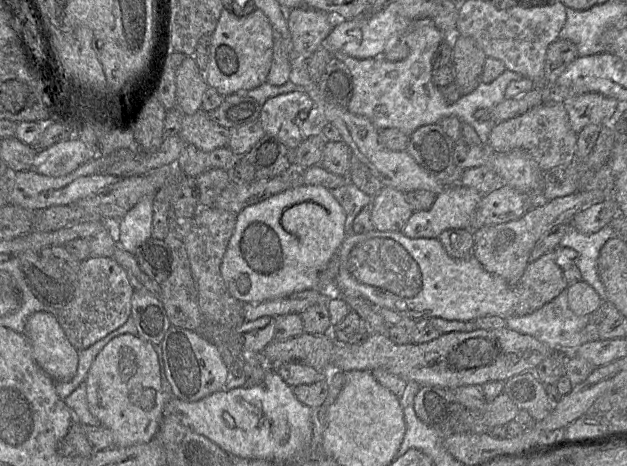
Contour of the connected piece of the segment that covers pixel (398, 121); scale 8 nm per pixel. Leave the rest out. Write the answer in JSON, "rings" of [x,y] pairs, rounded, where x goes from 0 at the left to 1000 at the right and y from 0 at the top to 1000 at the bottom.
{"rings":[[[673,39],[662,41],[651,69],[644,75],[644,88],[652,101],[652,118],[641,131],[624,133],[609,122],[571,127],[545,112],[531,114],[530,122],[544,131],[557,148],[561,163],[563,202],[553,227],[555,238],[561,245],[574,247],[589,255],[603,279],[632,275],[651,292],[671,270],[699,266],[699,262],[708,251],[726,249],[735,264],[742,262],[751,268],[764,292],[770,318],[780,318],[783,320],[783,330],[788,328],[778,300],[785,277],[793,264],[783,255],[778,260],[764,260],[758,253],[756,245],[762,234],[770,232],[783,238],[805,212],[804,204],[810,180],[818,172],[834,167],[834,163],[807,148],[783,178],[767,176],[756,195],[748,202],[737,204],[726,221],[715,223],[708,215],[703,191],[694,185],[689,176],[687,129],[700,97],[718,79],[721,77],[715,77],[699,62],[691,52],[687,39]]]}

